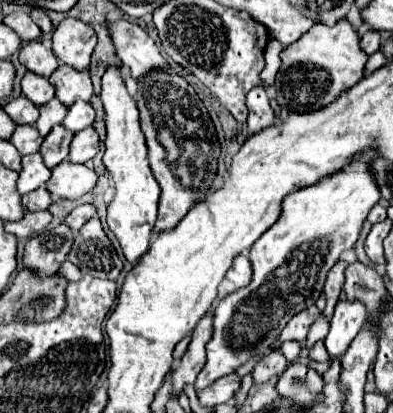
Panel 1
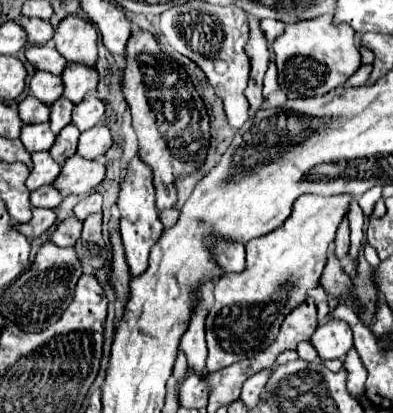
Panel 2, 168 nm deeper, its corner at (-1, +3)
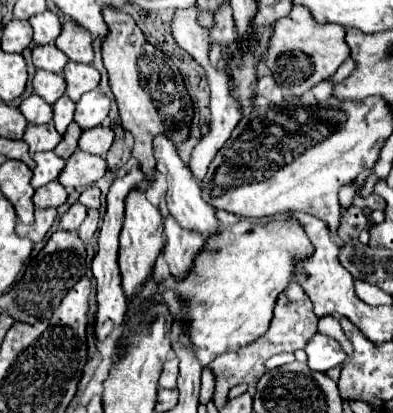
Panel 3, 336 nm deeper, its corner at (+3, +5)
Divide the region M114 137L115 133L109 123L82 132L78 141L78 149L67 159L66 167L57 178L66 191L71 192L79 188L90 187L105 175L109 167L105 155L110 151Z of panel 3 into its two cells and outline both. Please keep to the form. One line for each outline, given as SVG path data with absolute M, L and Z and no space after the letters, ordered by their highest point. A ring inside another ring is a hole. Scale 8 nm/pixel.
M109 123L84 130L78 141L78 149L88 154L105 157L110 151L115 133Z
M76 149L67 159L66 167L57 180L64 185L66 191L71 192L94 185L105 175L108 167L105 157Z

